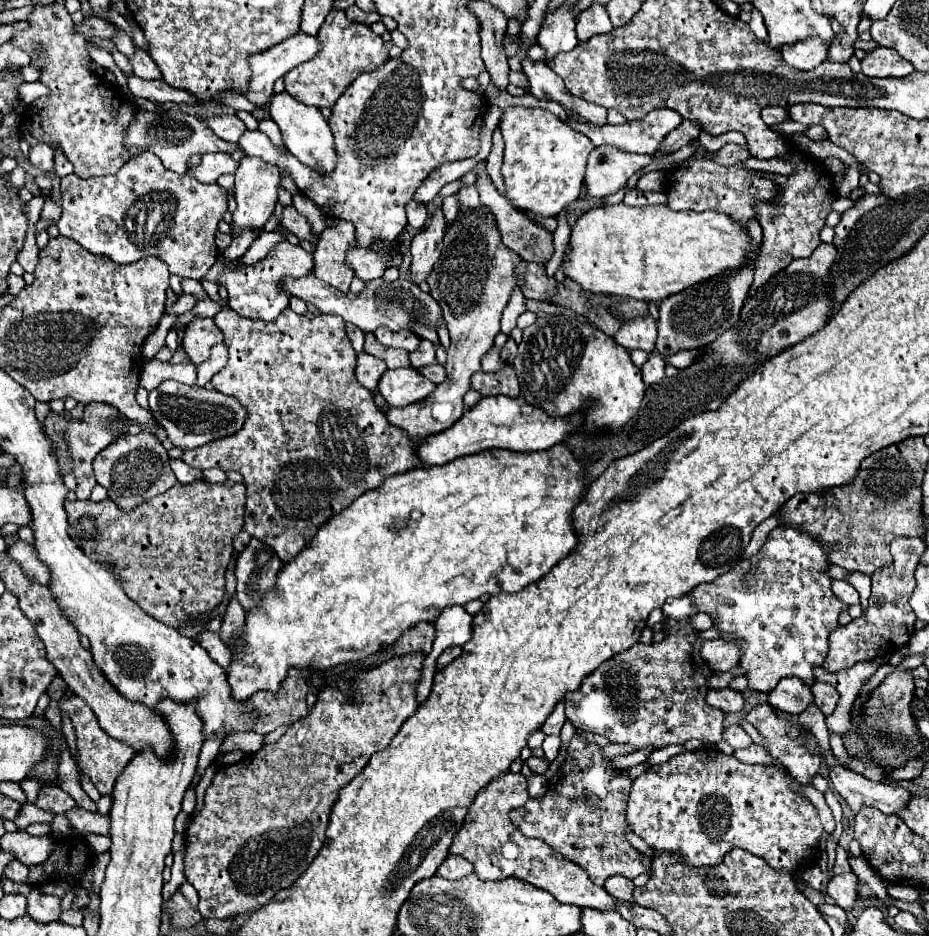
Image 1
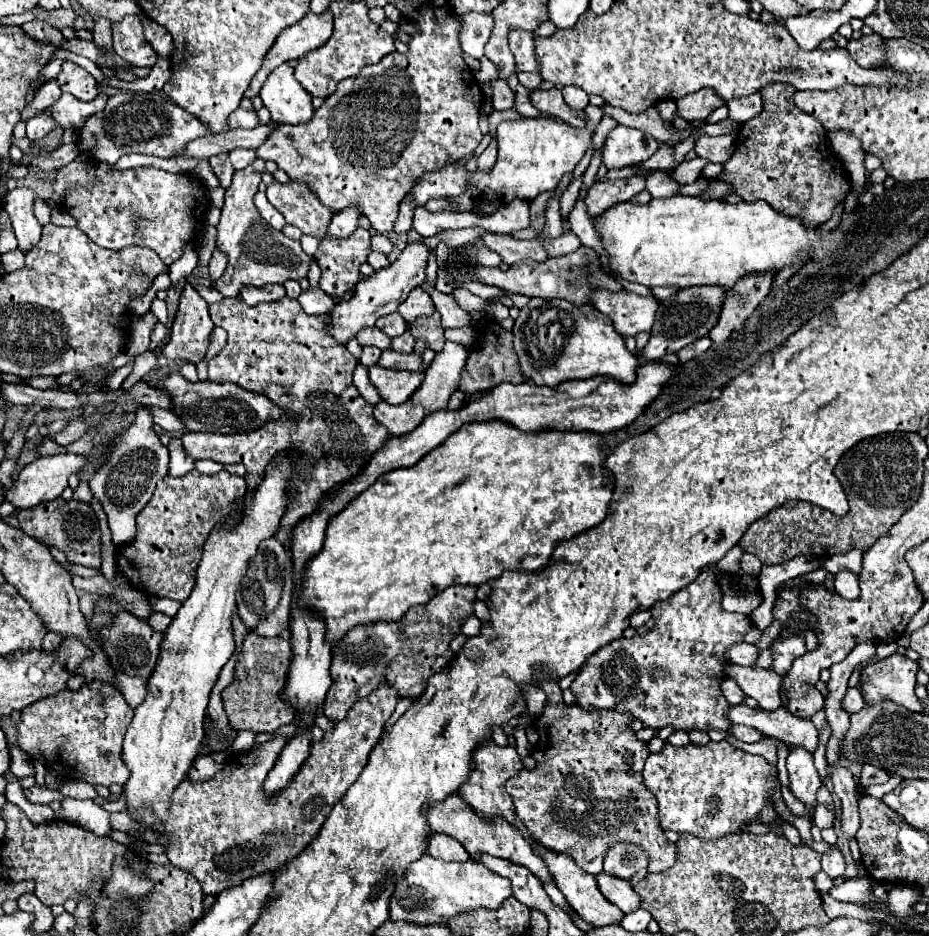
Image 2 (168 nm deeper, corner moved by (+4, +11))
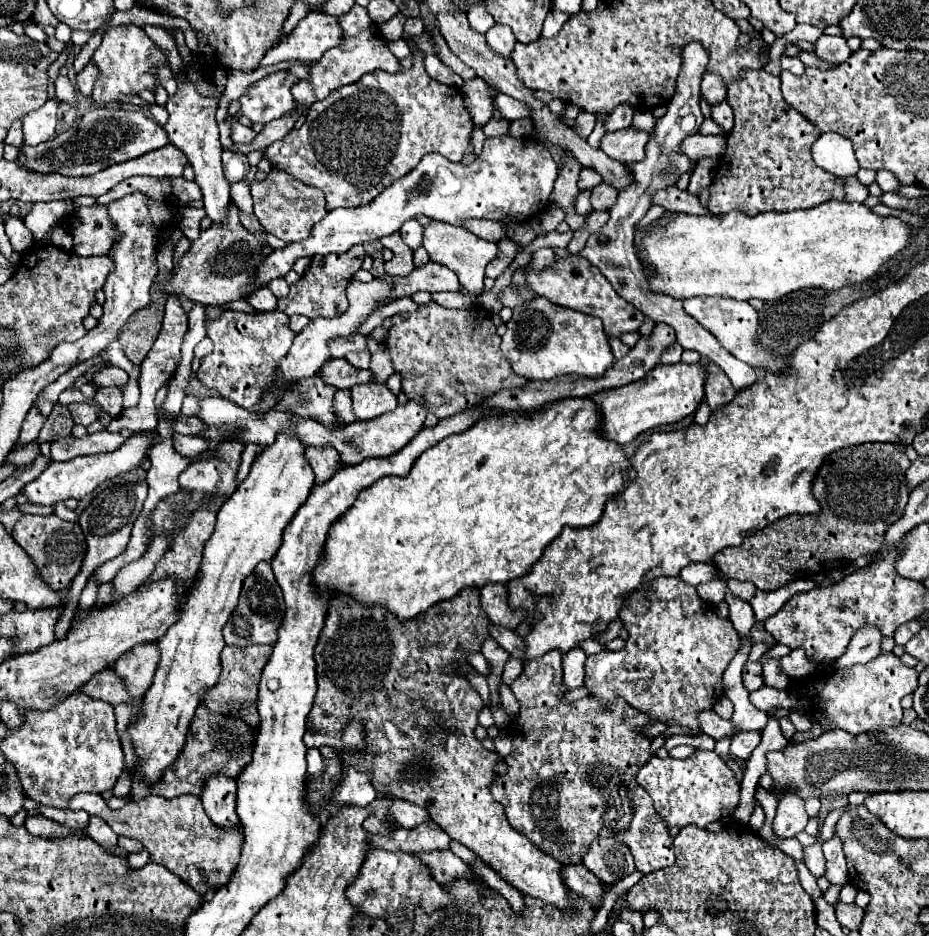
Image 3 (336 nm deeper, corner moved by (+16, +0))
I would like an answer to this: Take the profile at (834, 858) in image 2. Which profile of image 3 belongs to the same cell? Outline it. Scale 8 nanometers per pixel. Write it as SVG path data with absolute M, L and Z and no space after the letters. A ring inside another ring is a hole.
M810 845L804 849L804 865L810 869L814 877L822 877L826 873L826 859L822 853L822 845Z

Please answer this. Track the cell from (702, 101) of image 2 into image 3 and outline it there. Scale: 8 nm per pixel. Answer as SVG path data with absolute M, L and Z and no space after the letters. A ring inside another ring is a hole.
M704 73L702 77L702 99L706 99L708 105L718 105L726 99L726 87L722 85L722 79L714 73Z

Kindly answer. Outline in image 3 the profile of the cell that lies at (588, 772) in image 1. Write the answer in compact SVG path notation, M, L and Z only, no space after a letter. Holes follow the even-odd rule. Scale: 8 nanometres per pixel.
M548 651L538 659L524 661L520 677L510 685L520 703L520 713L508 727L508 733L514 741L514 753L504 759L510 767L508 773L496 777L492 785L492 795L504 805L508 823L562 865L580 863L584 851L588 851L594 839L622 835L624 843L634 855L636 869L642 875L674 865L676 857L668 827L664 827L664 821L658 817L658 813L654 813L650 795L636 783L638 769L652 757L650 737L642 735L642 727L652 721L638 709L624 705L622 699L612 705L602 705L594 697L584 697L574 703L560 703L562 695L566 693L560 681L560 651Z

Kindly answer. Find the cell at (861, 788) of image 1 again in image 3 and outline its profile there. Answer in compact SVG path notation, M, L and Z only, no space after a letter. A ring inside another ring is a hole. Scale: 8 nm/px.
M702 711L698 715L698 721L700 721L700 729L702 733L710 735L714 741L720 741L728 735L734 735L736 733L736 727L730 719L722 719L716 711Z

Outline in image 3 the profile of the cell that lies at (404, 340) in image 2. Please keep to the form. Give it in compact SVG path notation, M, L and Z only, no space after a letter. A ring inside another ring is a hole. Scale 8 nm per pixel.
M378 345L378 349L372 353L372 359L370 359L370 371L374 371L378 383L384 383L394 373L392 357L388 353L388 347Z

